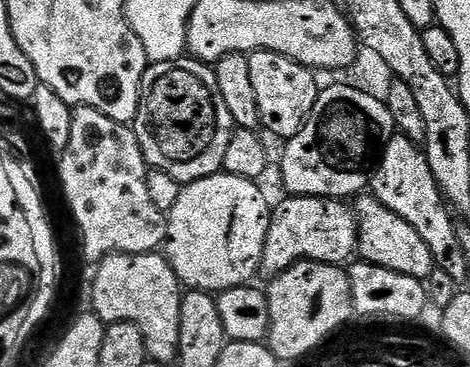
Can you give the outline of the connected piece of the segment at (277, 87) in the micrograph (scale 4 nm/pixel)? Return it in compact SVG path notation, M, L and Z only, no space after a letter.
M253 52L249 56L249 74L253 78L253 91L257 94L259 123L268 128L283 142L296 136L307 121L321 91L321 84L315 81L316 73L303 64L276 52Z

